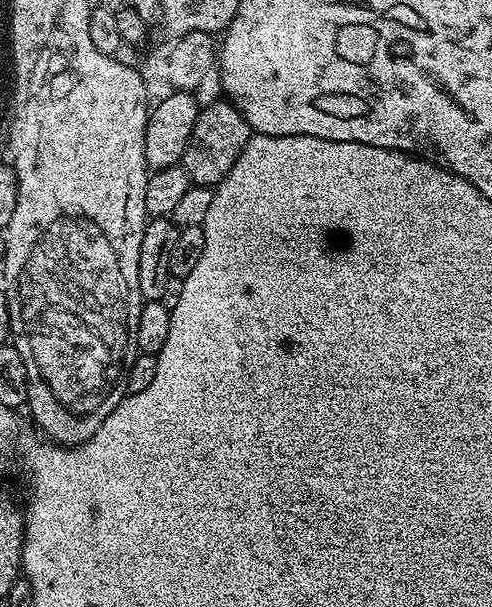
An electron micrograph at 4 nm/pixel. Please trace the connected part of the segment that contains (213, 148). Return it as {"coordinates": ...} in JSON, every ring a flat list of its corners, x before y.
{"coordinates":[[218,97,215,103,210,103,199,110,196,117,196,125,192,129,192,137,188,141,188,149,184,153,180,166,186,170,191,184,196,187,212,187,215,188,218,182,224,177,228,177,228,169,232,169,232,165,236,165,236,161,240,157,240,153,250,144,252,132,248,121,240,114,238,108,225,98]]}

